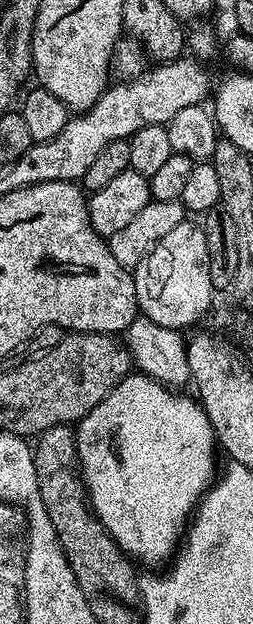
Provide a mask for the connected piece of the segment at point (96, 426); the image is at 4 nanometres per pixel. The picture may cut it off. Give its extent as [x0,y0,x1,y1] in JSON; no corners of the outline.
[76,374,216,565]

